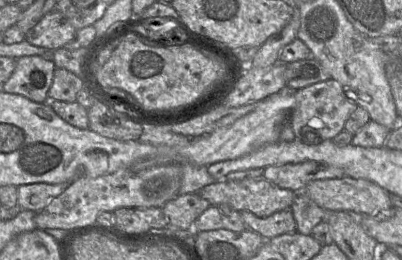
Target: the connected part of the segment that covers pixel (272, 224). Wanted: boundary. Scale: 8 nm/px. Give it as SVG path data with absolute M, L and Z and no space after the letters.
M284 209L268 217L258 217L249 211L240 211L247 230L259 233L265 240L297 232L297 224L291 209Z

